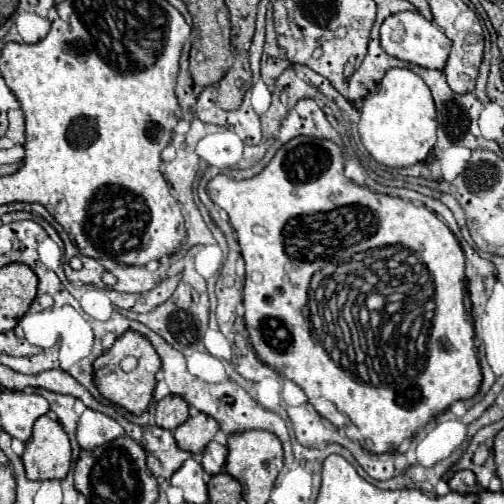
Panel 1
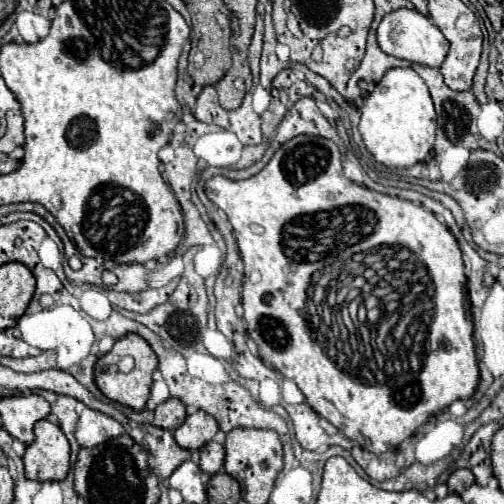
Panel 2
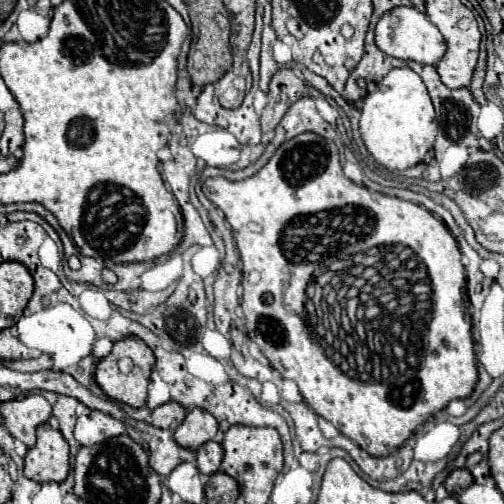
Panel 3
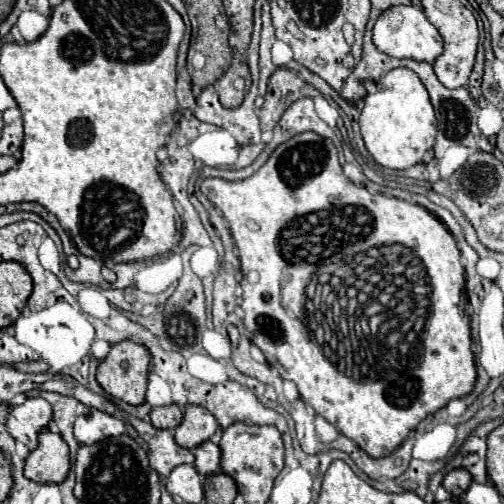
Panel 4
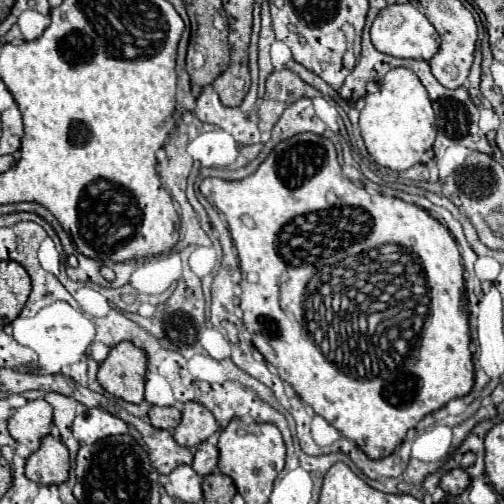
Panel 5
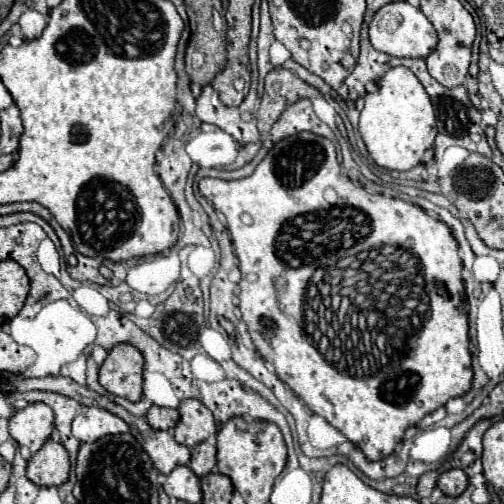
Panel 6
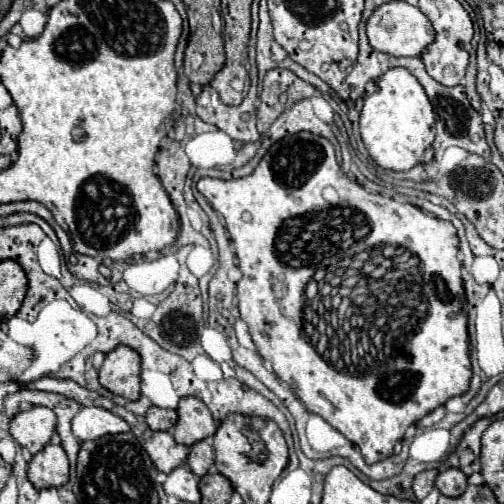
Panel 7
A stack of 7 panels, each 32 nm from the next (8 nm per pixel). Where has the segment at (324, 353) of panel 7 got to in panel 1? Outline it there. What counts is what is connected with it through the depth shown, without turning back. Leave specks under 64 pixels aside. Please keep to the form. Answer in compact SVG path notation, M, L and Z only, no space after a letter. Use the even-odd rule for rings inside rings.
M298 136L286 142L270 160L270 164L250 180L232 180L226 174L218 174L208 182L208 196L214 204L228 212L230 224L236 230L242 256L246 260L244 320L258 360L280 372L284 378L296 382L308 396L308 402L336 428L342 428L350 440L360 442L362 448L368 452L384 454L388 450L398 448L402 440L412 438L420 426L424 426L436 414L448 410L450 404L454 404L456 400L470 400L476 396L482 382L482 368L474 346L474 324L468 322L464 306L464 252L450 228L442 220L438 220L434 212L424 206L416 206L410 200L392 198L388 194L376 194L366 186L362 188L354 184L344 176L342 150L330 140L306 136ZM370 296L382 296L386 300L386 306L382 310L368 310L366 300Z

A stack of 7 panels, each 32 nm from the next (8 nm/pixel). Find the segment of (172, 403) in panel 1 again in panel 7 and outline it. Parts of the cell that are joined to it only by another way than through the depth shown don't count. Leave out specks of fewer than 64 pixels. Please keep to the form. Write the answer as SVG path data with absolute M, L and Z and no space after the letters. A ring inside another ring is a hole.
M152 406L148 412L146 412L146 424L152 428L152 430L172 430L176 420L178 420L178 412L176 410L166 410L166 408L158 408L158 406Z

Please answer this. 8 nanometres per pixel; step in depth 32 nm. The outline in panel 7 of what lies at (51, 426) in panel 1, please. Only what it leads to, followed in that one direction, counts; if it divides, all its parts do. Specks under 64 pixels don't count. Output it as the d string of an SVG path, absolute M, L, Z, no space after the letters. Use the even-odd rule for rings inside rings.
M46 444L28 462L28 480L36 488L62 486L68 482L68 456L60 444Z

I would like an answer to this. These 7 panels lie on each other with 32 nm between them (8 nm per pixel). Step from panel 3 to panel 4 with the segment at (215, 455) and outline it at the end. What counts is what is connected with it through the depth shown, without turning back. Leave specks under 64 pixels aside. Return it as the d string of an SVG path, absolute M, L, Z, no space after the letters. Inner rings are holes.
M210 440L204 442L204 444L200 444L194 450L194 456L196 456L194 466L204 476L210 476L210 474L214 474L220 468L220 456L222 456L220 446L214 444L214 442L210 442Z

